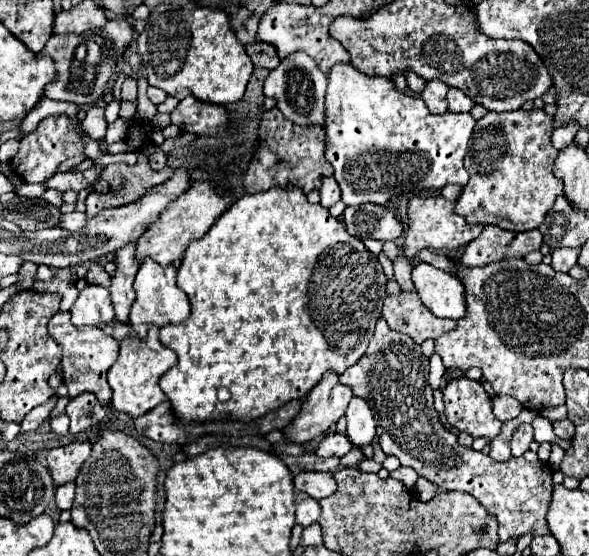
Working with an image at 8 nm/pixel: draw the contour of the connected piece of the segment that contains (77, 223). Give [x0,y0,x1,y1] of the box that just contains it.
[62,212,86,230]

